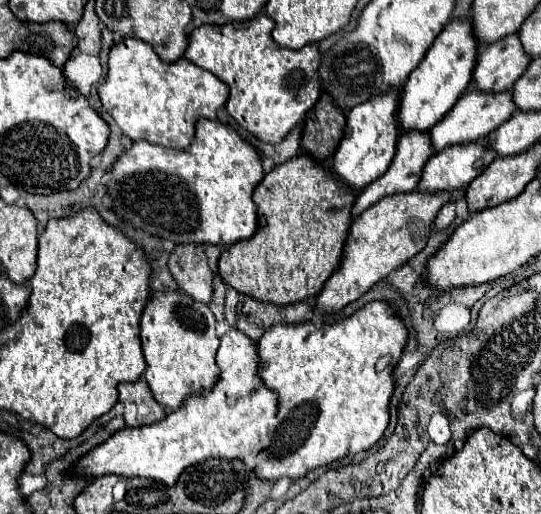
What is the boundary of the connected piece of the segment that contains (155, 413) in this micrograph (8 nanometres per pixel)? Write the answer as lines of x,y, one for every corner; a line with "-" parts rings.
140,378
136,382
118,384
120,402
124,404
124,420
126,426
142,426
158,422
166,416
166,408
162,408
148,388
148,384

